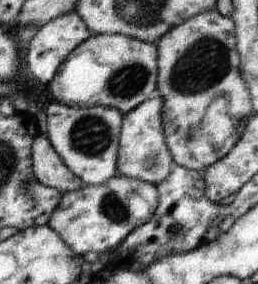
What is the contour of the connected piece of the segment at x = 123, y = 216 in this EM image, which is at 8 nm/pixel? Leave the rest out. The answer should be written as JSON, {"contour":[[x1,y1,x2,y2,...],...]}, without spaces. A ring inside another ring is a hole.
{"contour":[[112,176,105,184,85,185,77,190,62,193,59,204,53,209,48,225,78,255,87,252,115,250,137,227,149,222,159,202,158,188,154,184,126,176],[143,204,143,214,135,216,135,206]]}

